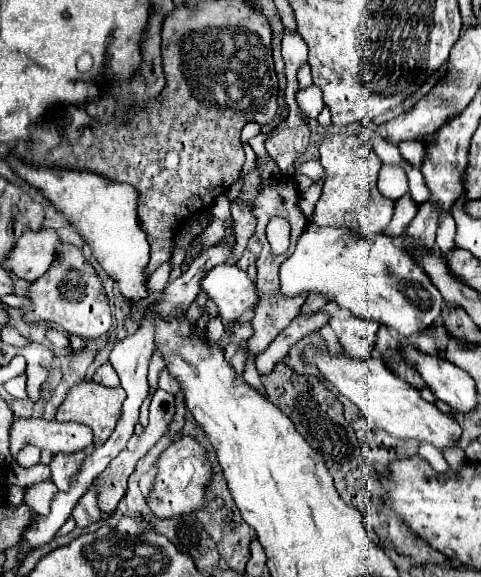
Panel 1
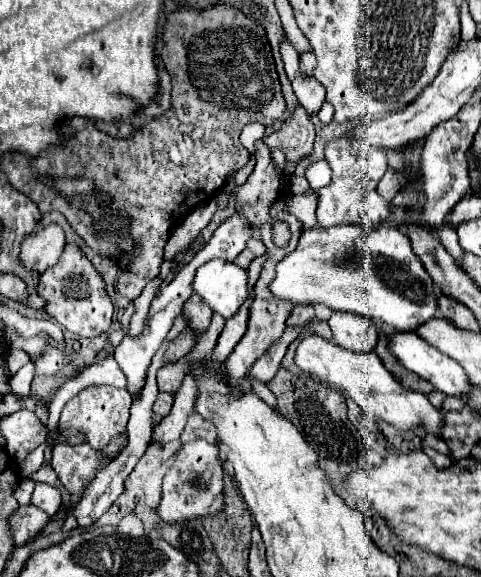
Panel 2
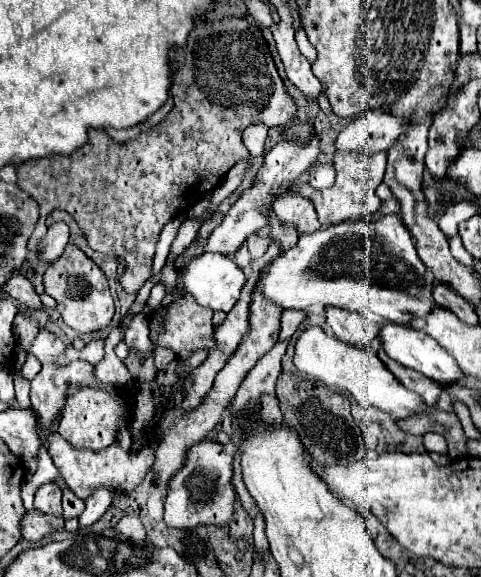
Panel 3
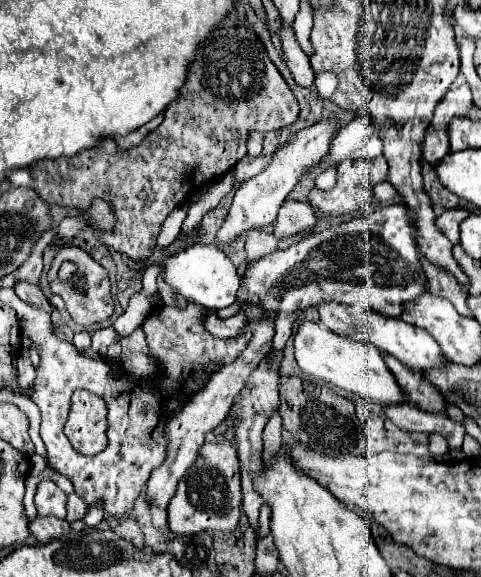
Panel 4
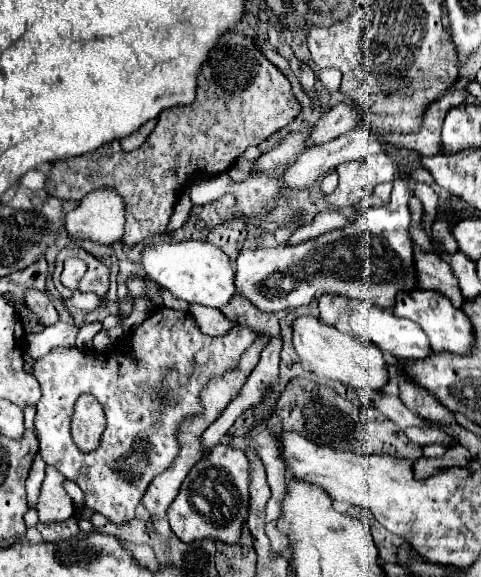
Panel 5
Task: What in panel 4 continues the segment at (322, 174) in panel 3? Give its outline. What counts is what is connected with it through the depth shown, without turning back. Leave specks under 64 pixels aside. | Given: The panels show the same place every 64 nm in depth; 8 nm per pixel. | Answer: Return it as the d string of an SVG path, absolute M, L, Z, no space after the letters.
M326 168L322 174L318 174L316 188L320 188L320 190L332 190L334 186L336 186L336 170L334 168Z

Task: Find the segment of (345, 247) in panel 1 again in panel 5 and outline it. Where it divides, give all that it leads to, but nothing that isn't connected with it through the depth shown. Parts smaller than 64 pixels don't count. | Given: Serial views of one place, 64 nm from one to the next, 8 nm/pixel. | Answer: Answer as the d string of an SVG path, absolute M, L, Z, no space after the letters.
M396 172L392 184L392 200L382 208L370 208L362 218L354 220L348 228L340 228L334 232L326 232L316 240L302 242L298 246L276 246L276 248L256 248L242 250L236 258L236 290L248 298L262 312L284 312L288 308L310 304L310 300L320 296L322 292L342 294L354 300L372 302L372 306L380 306L390 310L392 300L398 290L412 290L416 286L414 280L414 264L412 264L412 240L408 236L408 226L412 220L412 212L408 208L410 200L410 174Z

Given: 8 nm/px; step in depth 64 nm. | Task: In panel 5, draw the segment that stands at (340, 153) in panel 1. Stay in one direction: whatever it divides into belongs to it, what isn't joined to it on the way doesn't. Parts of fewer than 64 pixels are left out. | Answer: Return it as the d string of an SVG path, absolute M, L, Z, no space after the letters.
M380 152L380 154L376 154L368 160L344 162L340 166L336 166L336 172L340 176L340 182L338 182L338 188L328 196L328 204L334 206L334 208L344 208L344 206L350 206L350 204L356 204L356 202L368 198L380 182L390 182L394 172L396 172L396 166L394 166L394 162L390 160L388 154Z

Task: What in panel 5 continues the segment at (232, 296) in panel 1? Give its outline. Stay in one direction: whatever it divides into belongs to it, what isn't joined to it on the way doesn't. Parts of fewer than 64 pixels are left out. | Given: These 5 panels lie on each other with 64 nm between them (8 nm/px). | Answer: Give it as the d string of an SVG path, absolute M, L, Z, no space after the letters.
M168 238L154 242L142 248L140 264L150 280L190 304L222 308L234 294L234 268L230 264L230 258L218 246L204 240L174 242L172 238Z

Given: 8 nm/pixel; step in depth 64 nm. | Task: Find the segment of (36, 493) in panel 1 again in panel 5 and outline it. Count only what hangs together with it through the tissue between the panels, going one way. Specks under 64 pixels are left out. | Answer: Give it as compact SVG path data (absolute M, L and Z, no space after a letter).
M46 466L46 480L42 484L40 506L38 506L40 522L56 524L74 516L76 508L74 508L72 498L64 490L64 482L66 482L64 474L60 474L52 466Z

